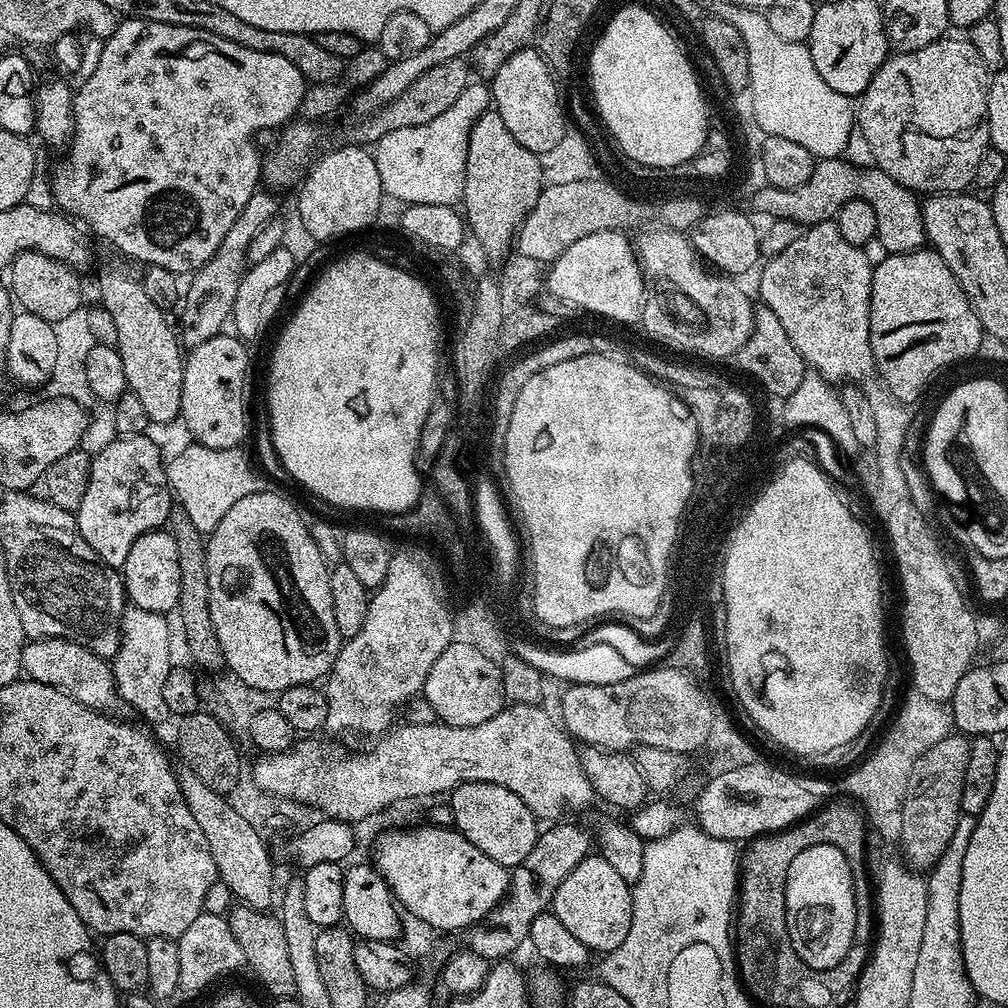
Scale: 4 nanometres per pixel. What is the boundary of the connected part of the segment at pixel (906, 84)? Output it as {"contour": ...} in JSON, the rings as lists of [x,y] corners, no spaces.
{"contour":[[[951,36],[940,37],[930,43],[930,45],[924,46],[922,50],[901,53],[896,52],[889,55],[882,66],[875,72],[874,77],[871,78],[870,85],[868,85],[863,92],[858,104],[858,111],[856,114],[858,126],[860,132],[862,128],[868,148],[875,158],[875,165],[884,173],[892,176],[896,182],[900,182],[900,184],[918,194],[960,194],[966,189],[969,189],[975,183],[979,161],[982,159],[983,154],[985,154],[985,150],[990,146],[988,111],[986,110],[989,81],[988,73],[986,74],[986,70],[988,70],[987,65],[969,39],[963,37],[961,37],[961,39],[950,37]]]}

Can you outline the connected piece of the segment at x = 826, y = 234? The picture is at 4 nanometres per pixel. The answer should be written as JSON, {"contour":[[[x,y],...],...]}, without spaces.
{"contour":[[[824,220],[814,225],[809,225],[801,231],[797,241],[786,246],[780,254],[769,257],[759,269],[759,299],[761,303],[774,310],[774,314],[778,314],[778,322],[782,322],[782,326],[786,329],[786,335],[790,337],[790,342],[794,342],[794,350],[798,350],[798,354],[804,359],[807,366],[815,366],[821,379],[827,381],[833,386],[843,386],[849,382],[864,382],[873,375],[876,360],[872,356],[872,347],[870,346],[870,294],[872,293],[872,270],[873,263],[866,256],[865,249],[858,248],[850,242],[846,242],[841,232],[838,230],[835,221]]]}

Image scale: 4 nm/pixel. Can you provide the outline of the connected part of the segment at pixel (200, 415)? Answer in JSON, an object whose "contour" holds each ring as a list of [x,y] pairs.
{"contour":[[[221,334],[202,342],[187,353],[182,378],[182,424],[188,427],[193,441],[214,450],[226,450],[243,445],[248,420],[244,417],[244,379],[248,376],[248,352],[245,341],[232,334]]]}

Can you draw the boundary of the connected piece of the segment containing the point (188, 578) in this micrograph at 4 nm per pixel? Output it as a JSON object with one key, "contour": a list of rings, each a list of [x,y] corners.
{"contour":[[[183,510],[173,511],[170,517],[170,531],[174,542],[178,542],[178,570],[180,571],[178,613],[180,612],[180,628],[184,631],[185,638],[188,639],[188,652],[192,655],[193,660],[191,663],[197,669],[209,668],[210,671],[216,672],[219,668],[223,669],[225,667],[225,662],[222,646],[218,642],[218,634],[214,634],[214,621],[210,619],[210,578],[208,577],[208,545],[206,536],[205,533],[196,529],[194,522],[190,522],[190,518]]]}

